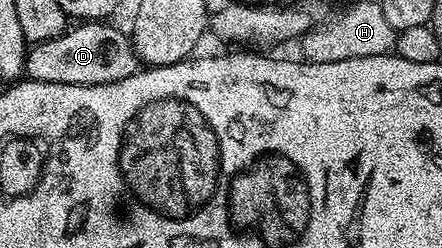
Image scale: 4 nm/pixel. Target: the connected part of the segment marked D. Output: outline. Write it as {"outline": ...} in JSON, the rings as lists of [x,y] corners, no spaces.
{"outline":[[[81,21],[51,41],[32,44],[25,52],[25,75],[59,85],[107,85],[139,70],[133,40],[109,21]]]}

